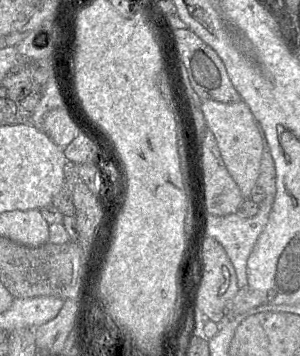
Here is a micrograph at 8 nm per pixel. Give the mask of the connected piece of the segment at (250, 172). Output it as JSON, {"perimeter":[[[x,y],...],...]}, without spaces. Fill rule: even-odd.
{"perimeter":[[[206,100],[202,101],[201,110],[208,128],[215,136],[229,174],[238,185],[243,198],[250,198],[259,176],[263,145],[249,106],[243,100],[235,103]]]}

